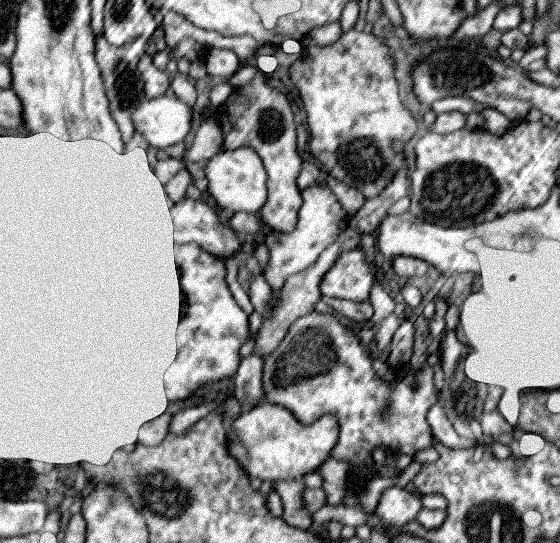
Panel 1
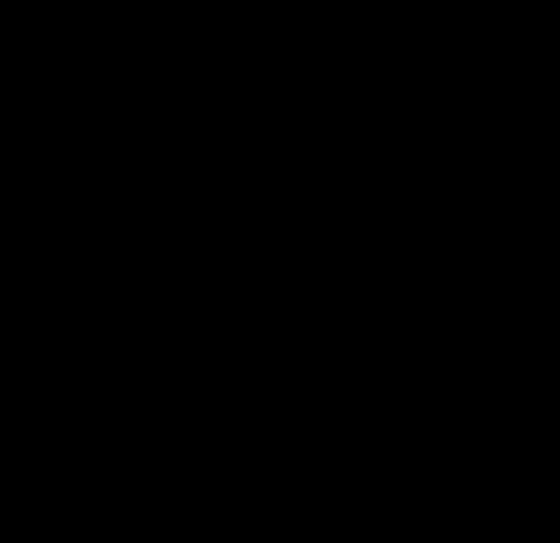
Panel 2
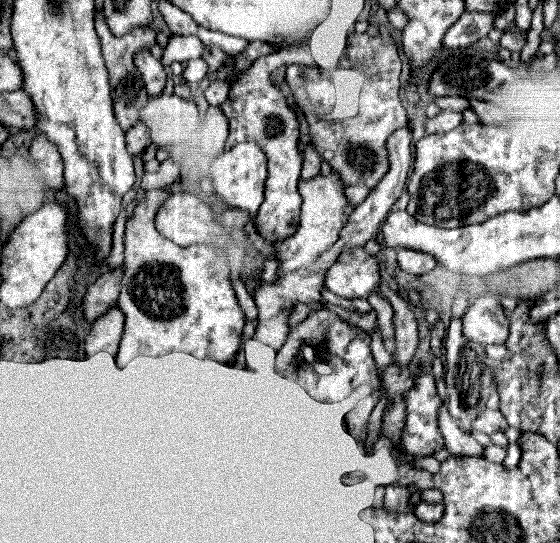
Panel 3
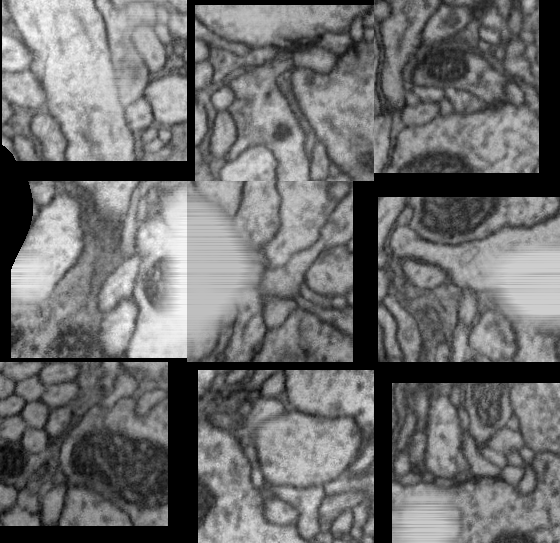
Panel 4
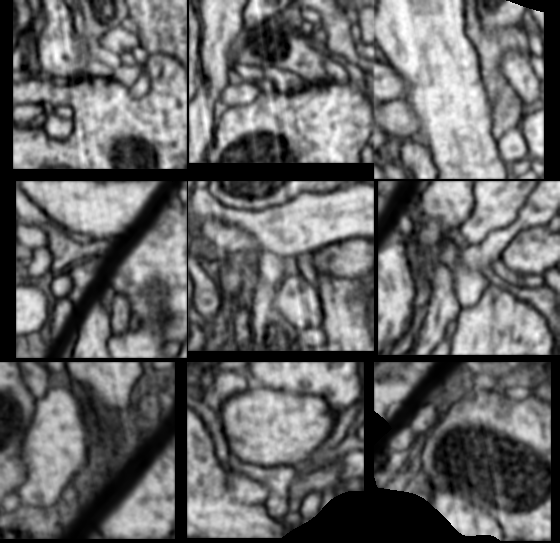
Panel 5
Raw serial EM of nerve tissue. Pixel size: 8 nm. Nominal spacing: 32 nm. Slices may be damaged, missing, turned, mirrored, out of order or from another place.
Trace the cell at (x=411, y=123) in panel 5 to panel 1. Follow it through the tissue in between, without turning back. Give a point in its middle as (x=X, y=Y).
(x=2, y=109)

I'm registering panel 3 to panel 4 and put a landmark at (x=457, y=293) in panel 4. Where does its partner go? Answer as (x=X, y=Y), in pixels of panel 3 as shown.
(x=453, y=278)

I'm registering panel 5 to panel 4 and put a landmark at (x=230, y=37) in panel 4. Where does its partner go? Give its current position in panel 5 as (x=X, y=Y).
(x=73, y=226)

